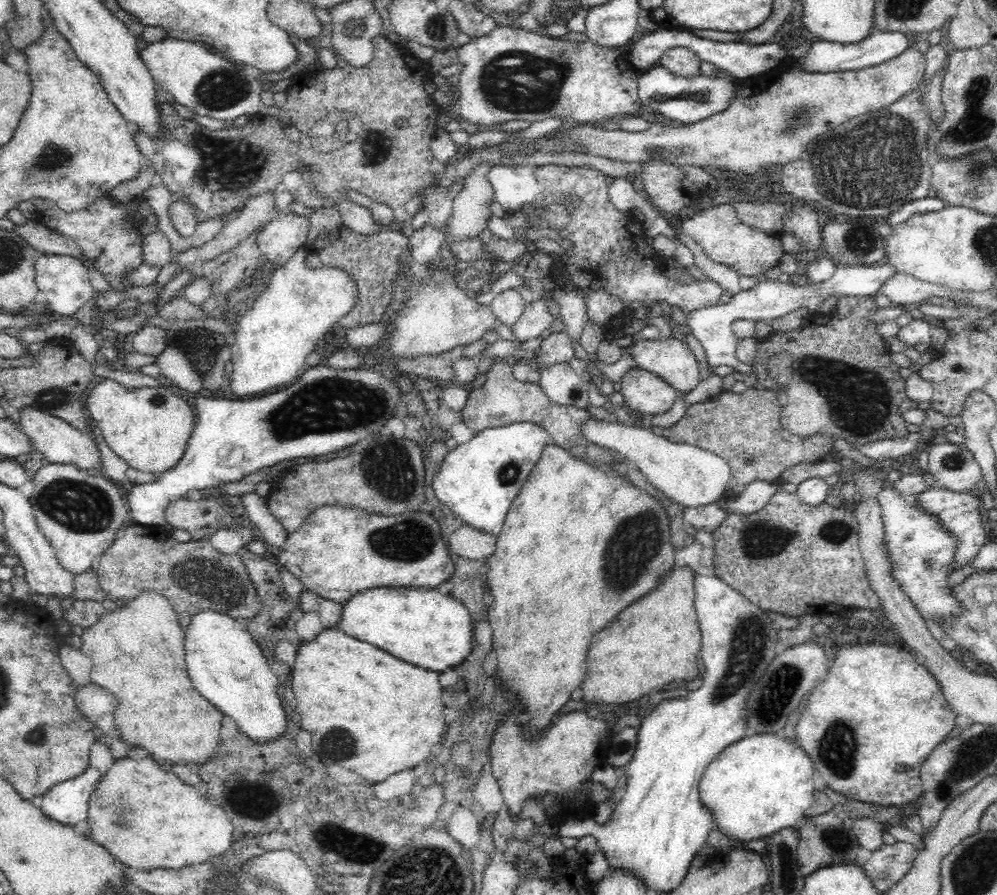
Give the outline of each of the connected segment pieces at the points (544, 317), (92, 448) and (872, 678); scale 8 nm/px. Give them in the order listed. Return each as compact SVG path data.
M541 297L527 304L518 322L511 328L517 344L542 336L553 324L554 319Z
M24 407L20 411L18 423L21 431L29 437L34 450L44 453L46 459L54 464L75 464L80 470L87 471L89 468L98 465L101 468L100 451L96 447L93 435L87 431L74 428L61 418L46 414L32 407Z
M870 644L832 650L827 675L806 698L808 703L795 727L797 745L808 753L815 770L832 790L879 806L902 807L921 796L922 764L961 719L945 700L938 681L904 646L898 650Z

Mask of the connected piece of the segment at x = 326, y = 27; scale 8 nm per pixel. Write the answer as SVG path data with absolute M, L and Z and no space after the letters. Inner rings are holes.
M324 23L318 36L312 37L309 41L313 47L328 48L333 51L337 66L328 72L328 74L320 74L316 78L316 92L310 94L310 82L306 86L300 84L300 98L298 104L294 102L294 90L288 88L288 104L282 108L290 115L291 125L296 126L300 131L301 141L299 143L299 157L301 164L307 166L310 171L310 178L317 191L322 196L335 196L337 192L344 192L346 189L354 189L364 196L368 196L372 202L385 204L394 211L396 222L401 224L412 220L420 210L423 210L422 192L434 184L438 184L438 176L444 174L444 165L435 160L432 155L430 146L434 132L439 128L438 108L432 96L426 94L424 86L432 80L429 73L429 61L423 61L414 58L409 51L396 44L388 41L382 35L373 38L373 57L367 66L355 68L350 63L346 63L339 53L336 53L331 43L333 30L331 24ZM348 111L356 113L356 117L361 122L362 131L357 140L354 142L344 142L343 146L339 146L334 152L316 153L309 147L311 142L310 130L316 122L324 119L328 113ZM398 120L404 120L400 128Z

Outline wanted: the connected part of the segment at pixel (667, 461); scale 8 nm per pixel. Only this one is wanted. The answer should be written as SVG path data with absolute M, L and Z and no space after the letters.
M592 418L584 422L582 433L588 441L623 455L639 468L650 484L685 508L706 506L720 500L731 479L730 465L717 454L692 445L670 442L663 436L654 435L652 427L638 427L631 422L623 425L618 421L604 422Z

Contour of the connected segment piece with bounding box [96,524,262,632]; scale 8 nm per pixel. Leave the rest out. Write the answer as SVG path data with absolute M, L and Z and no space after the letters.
M128 525L118 530L112 546L104 551L97 562L96 572L102 591L106 598L116 601L125 599L131 601L138 598L142 592L153 592L162 596L178 614L178 622L182 622L182 630L186 632L190 622L198 612L214 610L220 614L234 618L254 619L258 612L262 612L262 602L258 600L254 582L250 581L248 570L238 554L228 555L216 552L207 540L190 540L185 543L176 542L170 532L163 526Z

